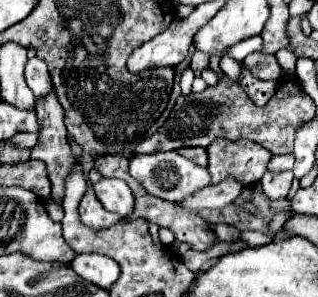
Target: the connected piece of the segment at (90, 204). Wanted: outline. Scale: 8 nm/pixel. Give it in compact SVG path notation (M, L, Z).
M88 188L82 202L80 202L80 222L92 230L104 230L110 228L114 224L120 224L126 216L118 216L112 214L108 210L104 210L104 206L98 202L98 198L94 198L94 190Z

